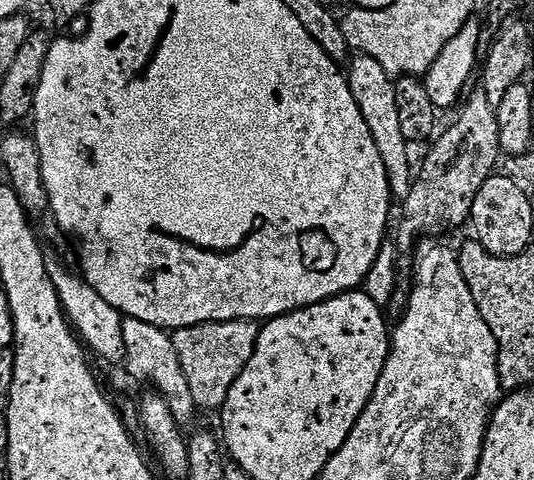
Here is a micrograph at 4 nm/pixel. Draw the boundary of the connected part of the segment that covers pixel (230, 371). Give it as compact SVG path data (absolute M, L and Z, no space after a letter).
M252 319L179 327L172 332L175 353L179 353L179 361L187 373L191 395L195 397L198 408L205 410L206 407L216 412L225 404L227 393L231 393L231 385L235 385L239 373L243 373L247 361L251 361L255 353L260 332L261 327Z

